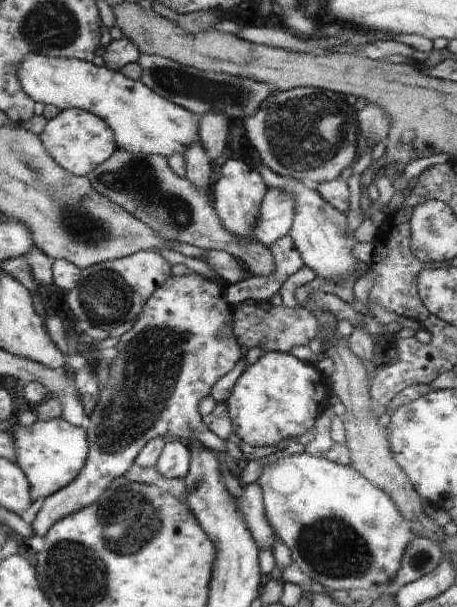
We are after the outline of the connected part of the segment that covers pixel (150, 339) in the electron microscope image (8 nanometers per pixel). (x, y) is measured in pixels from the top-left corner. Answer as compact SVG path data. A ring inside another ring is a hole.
M190 272L188 275L183 276L171 274L171 276L169 276L169 278L165 281L165 284L163 286L158 286L158 289L155 290L155 292L153 292L153 294L151 294L151 296L145 301L144 307L142 308L139 316L137 316L137 320L133 327L119 337L119 342L117 342L117 345L115 346L118 353L113 359L112 367L110 368L110 379L100 390L100 397L98 398L97 404L94 406L92 413L88 416L86 424L84 425L89 445L89 454L86 463L75 479L73 479L68 485L64 486L61 490L55 491L51 496L48 496L44 500L43 508L39 510L39 513L34 515L32 518L29 518L33 534L37 536L37 538L44 538L44 536L49 532L51 526L53 526L58 520L61 520L70 514L76 513L81 509L87 508L90 504L93 504L93 502L95 502L101 494L109 488L109 484L111 484L115 478L123 476L125 472L130 469L143 446L158 436L165 438L169 436L175 436L175 438L181 437L187 442L190 442L191 439L197 439L206 447L213 449L217 452L217 454L219 452L224 452L231 475L237 480L240 478L240 474L243 470L242 466L237 465L238 462L236 462L235 458L229 455L225 440L220 439L217 435L215 435L215 433L210 431L209 428L205 426L203 421L201 421L202 416L197 408L197 406L199 406L199 402L201 402L205 396L209 396L211 388L213 388L215 382L217 382L220 378L223 378L223 376L233 369L235 364L237 364L237 362L239 362L239 360L243 357L241 352L242 348L239 346L236 336L232 331L233 308L226 299L225 290L226 287L221 286L221 284L213 280L209 280L209 278L206 278L205 276L198 275L195 272Z

